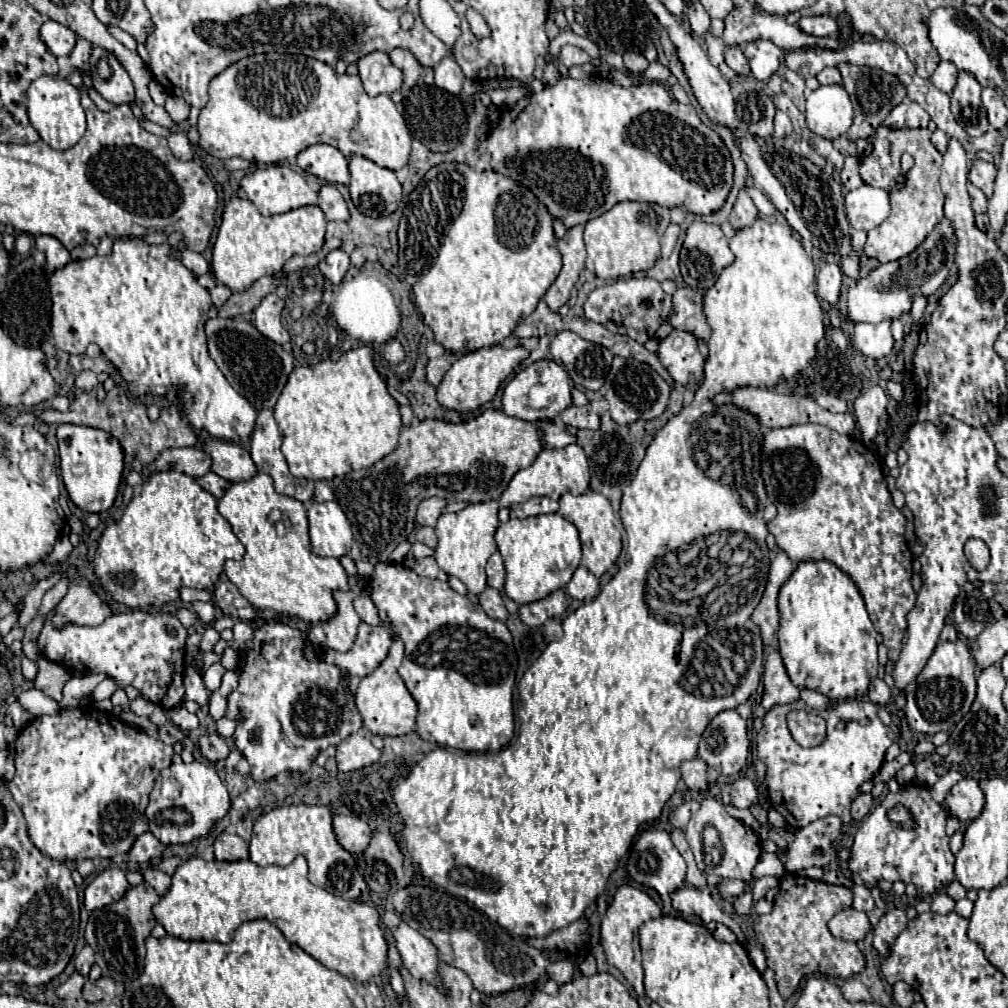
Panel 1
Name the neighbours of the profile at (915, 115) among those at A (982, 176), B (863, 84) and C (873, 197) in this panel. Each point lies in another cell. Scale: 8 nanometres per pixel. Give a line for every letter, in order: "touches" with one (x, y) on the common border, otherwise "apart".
A: apart
B: touches (886, 117)
C: apart

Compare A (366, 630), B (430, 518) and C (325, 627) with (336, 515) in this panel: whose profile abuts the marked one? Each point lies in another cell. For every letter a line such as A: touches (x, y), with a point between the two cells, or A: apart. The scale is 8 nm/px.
A: apart
B: apart
C: apart

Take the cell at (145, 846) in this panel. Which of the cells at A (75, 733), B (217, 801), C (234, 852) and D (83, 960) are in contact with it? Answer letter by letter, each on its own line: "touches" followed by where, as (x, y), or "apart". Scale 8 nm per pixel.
A: touches (135, 840)
B: touches (156, 837)
C: apart
D: apart

